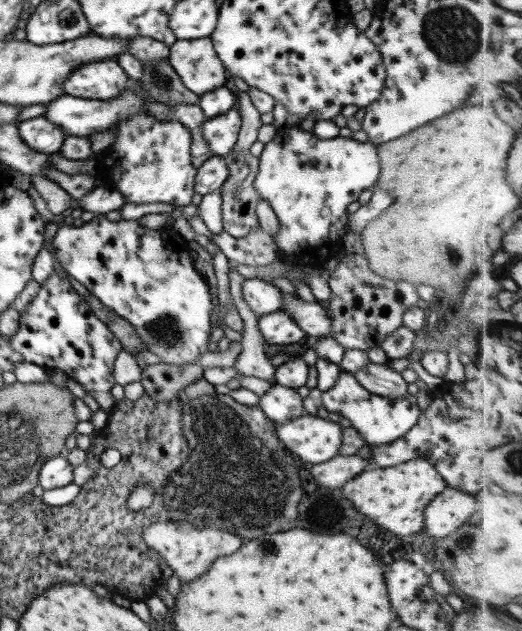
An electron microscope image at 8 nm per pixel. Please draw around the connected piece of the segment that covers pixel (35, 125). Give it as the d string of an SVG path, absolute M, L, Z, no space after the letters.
M41 116L17 123L17 131L27 148L45 155L57 153L65 138L61 130Z

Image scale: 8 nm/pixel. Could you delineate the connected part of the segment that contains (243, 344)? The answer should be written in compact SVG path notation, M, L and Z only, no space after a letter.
M228 264L227 276L231 301L241 317L243 330L240 332L240 352L233 361L233 370L240 376L251 376L269 382L274 378L274 367L263 352L263 338L257 330L257 316L247 308L241 285L244 278Z

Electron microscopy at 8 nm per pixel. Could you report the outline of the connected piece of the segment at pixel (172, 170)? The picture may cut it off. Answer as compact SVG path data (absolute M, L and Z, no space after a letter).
M145 111L113 124L108 130L113 133L113 142L95 159L94 179L101 180L101 186L121 194L125 204L165 203L175 206L187 205L193 198L196 169L190 164L190 135L178 121L159 121Z

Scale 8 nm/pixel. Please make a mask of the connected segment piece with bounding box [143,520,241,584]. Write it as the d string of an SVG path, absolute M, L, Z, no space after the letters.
M175 520L175 522L155 522L153 526L143 530L143 540L149 548L158 552L160 558L166 561L172 574L175 574L179 584L189 582L207 570L207 566L219 558L233 554L241 546L241 538L224 530L211 527L195 526L192 522Z

